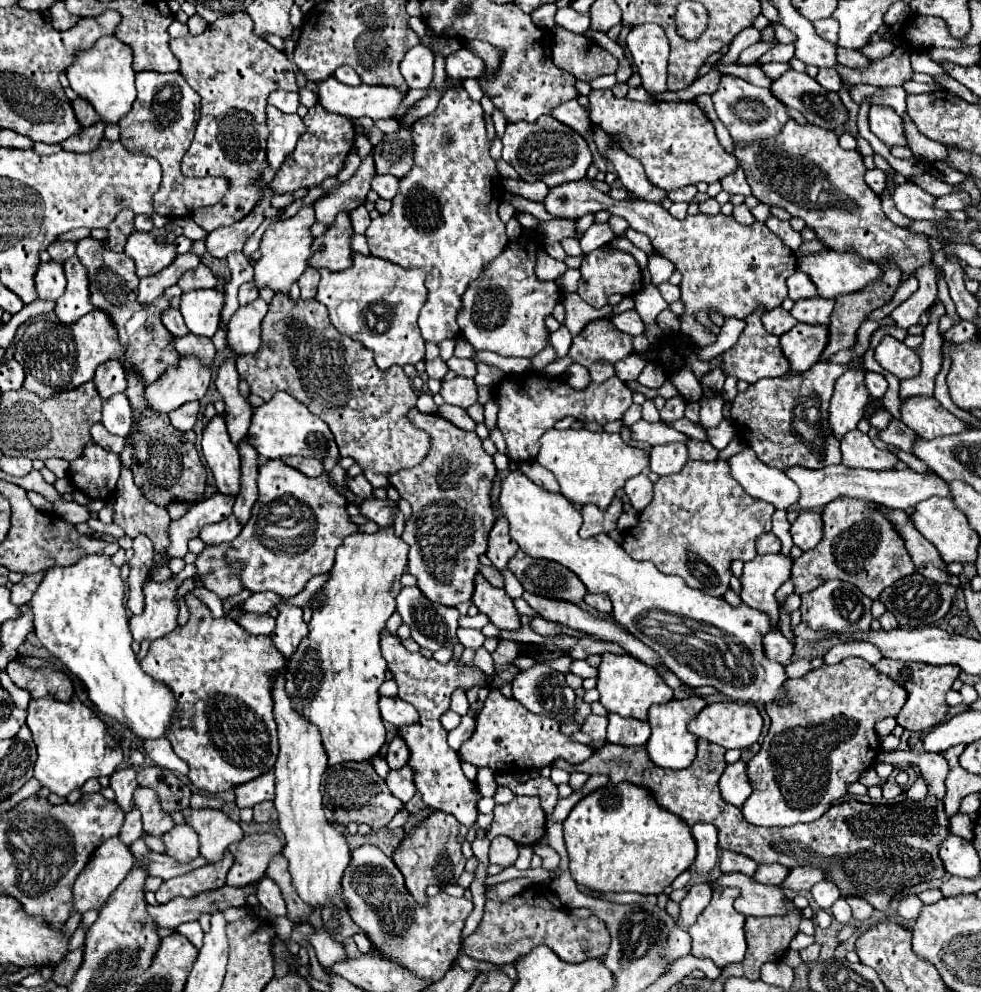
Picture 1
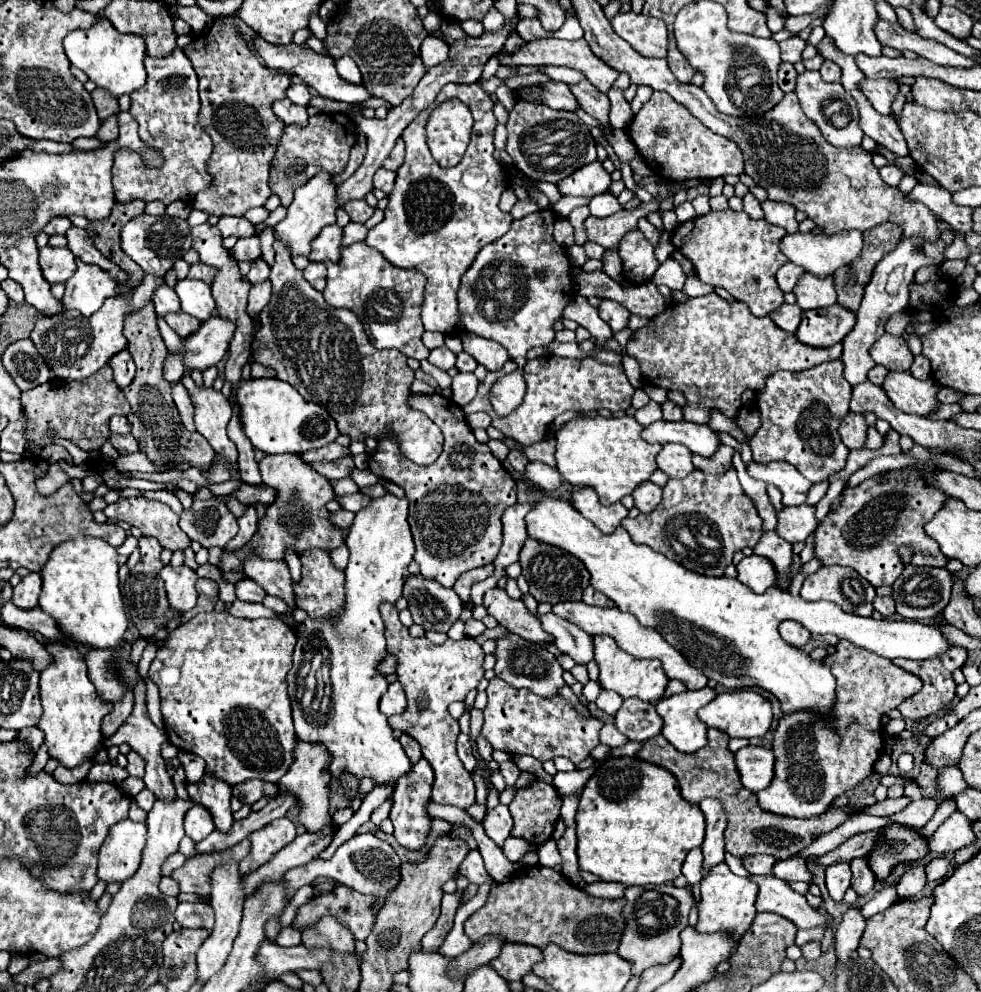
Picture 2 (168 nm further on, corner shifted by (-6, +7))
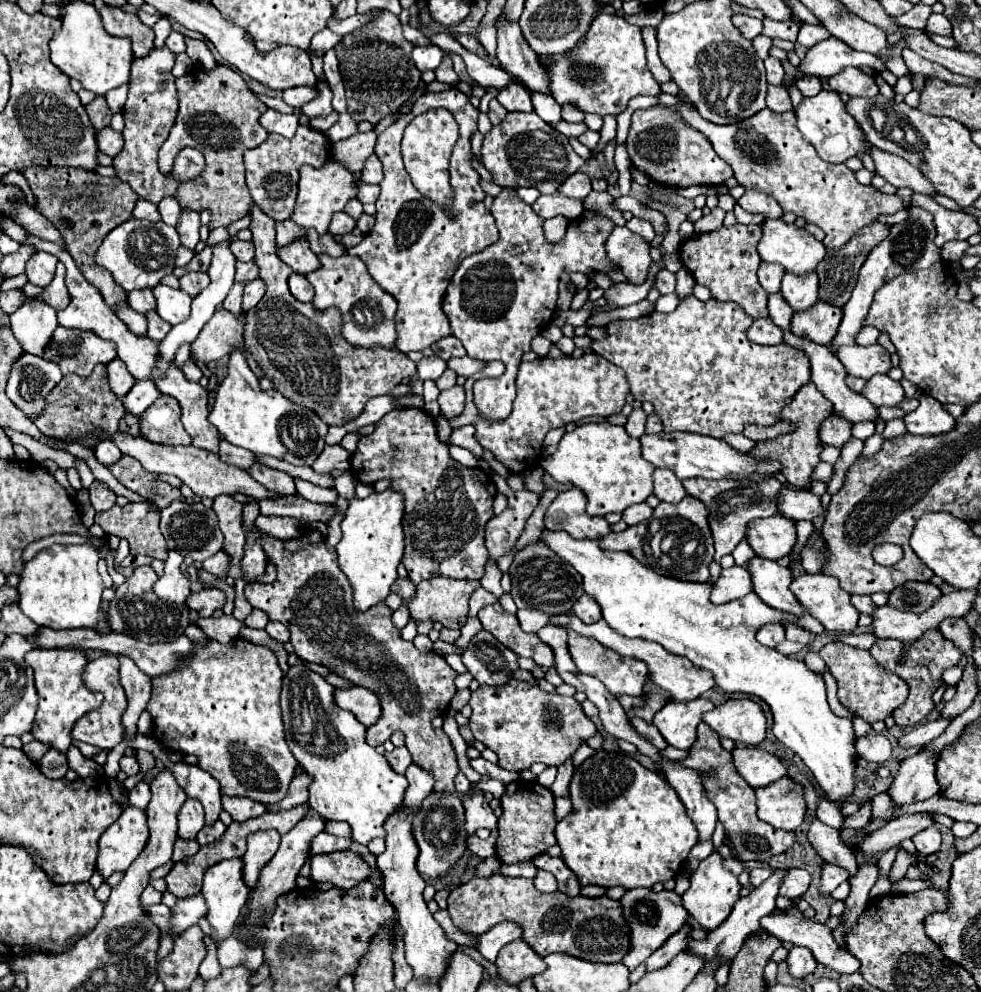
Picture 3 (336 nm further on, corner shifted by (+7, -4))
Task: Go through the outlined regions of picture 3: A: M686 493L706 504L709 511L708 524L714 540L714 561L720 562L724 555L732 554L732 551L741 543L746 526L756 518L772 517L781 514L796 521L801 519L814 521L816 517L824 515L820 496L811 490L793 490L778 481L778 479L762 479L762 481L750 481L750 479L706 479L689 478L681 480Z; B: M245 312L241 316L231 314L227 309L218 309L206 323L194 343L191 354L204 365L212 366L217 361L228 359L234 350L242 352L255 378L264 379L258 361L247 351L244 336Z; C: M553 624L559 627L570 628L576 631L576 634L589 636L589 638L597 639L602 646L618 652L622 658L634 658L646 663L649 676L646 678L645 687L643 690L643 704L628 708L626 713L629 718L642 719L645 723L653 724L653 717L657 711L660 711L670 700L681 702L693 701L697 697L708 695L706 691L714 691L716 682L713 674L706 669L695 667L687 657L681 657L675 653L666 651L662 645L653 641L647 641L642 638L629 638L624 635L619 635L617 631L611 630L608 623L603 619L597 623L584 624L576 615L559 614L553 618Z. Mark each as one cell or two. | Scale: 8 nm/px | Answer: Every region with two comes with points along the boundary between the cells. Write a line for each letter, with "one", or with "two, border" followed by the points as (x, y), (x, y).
A: two, border (783, 486), (776, 495), (776, 505), (779, 513)
B: one
C: two, border (649, 676), (661, 687), (672, 698)

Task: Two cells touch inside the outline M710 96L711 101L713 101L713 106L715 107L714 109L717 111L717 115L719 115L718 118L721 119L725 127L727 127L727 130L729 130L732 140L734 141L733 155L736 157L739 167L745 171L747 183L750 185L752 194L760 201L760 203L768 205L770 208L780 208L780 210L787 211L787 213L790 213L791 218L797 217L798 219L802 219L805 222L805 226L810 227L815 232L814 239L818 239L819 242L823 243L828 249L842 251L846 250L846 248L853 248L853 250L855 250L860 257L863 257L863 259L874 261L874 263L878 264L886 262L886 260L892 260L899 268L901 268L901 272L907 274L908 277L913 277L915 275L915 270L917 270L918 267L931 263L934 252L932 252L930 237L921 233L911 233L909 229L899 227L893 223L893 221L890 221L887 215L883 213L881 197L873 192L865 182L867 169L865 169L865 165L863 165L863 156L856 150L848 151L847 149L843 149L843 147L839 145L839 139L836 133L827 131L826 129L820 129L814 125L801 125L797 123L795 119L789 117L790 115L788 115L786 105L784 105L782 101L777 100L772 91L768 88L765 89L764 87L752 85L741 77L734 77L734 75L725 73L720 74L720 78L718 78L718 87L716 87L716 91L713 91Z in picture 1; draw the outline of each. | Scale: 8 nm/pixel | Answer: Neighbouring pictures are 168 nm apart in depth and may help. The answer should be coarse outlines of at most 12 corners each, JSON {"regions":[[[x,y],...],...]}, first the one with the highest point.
{"regions":[[[720,74],[711,101],[734,143],[789,120],[768,88]],[[789,118],[734,144],[752,194],[826,248],[908,277],[930,237],[899,227],[836,133]]]}

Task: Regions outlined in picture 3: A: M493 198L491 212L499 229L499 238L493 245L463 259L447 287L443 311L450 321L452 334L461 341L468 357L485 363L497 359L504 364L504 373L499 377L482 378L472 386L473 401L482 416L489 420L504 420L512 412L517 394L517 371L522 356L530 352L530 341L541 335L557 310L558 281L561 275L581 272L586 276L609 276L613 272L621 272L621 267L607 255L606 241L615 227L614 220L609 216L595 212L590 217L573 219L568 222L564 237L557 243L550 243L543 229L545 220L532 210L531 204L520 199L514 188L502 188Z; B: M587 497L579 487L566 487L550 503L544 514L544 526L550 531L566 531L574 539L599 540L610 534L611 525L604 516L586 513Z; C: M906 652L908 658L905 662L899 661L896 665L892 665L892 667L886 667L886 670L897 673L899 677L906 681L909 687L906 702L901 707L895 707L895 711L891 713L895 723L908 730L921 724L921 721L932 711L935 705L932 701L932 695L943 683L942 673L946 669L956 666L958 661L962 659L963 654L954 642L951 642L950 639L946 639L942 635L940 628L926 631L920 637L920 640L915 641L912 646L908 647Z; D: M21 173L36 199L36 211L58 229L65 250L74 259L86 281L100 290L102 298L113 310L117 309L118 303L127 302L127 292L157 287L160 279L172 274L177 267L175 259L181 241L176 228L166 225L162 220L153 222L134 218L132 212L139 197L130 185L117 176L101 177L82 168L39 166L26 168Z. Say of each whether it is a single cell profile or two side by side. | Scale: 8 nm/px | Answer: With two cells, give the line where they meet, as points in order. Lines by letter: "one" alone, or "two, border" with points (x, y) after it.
A: one
B: one
C: one
D: two, border (132, 216), (118, 224), (101, 241), (93, 254), (93, 260), (103, 266), (126, 292)

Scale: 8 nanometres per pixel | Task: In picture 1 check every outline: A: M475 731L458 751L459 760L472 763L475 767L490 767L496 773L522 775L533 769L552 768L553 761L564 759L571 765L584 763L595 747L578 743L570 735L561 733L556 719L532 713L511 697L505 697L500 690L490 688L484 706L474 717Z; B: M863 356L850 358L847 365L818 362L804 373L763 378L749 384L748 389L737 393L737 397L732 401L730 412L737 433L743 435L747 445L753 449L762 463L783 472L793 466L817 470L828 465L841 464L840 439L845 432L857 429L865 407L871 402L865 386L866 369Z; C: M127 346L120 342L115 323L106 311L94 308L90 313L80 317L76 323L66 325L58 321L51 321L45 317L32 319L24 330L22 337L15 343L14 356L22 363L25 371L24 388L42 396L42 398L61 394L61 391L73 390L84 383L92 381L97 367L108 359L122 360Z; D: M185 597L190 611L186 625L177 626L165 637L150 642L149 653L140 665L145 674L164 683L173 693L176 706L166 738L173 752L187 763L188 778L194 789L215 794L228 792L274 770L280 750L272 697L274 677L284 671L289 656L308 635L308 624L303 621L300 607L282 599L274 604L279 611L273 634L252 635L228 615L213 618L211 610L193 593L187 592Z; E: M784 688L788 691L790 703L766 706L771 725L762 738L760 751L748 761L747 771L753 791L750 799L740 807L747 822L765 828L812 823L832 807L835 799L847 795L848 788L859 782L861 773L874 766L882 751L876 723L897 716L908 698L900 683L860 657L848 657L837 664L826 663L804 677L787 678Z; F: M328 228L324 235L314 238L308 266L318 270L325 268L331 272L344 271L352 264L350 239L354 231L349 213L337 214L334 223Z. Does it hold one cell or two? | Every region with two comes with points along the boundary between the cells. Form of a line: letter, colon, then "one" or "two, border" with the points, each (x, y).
A: one
B: two, border (847, 365), (834, 383), (827, 410), (828, 425), (839, 440)
C: one
D: two, border (270, 635), (273, 644), (282, 652), (286, 660)
E: one
F: one

